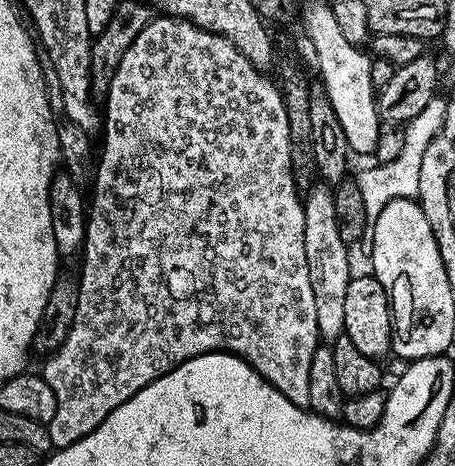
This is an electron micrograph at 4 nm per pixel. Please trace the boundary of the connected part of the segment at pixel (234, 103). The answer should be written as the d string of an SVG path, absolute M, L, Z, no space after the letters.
M153 16L152 20L144 26L142 35L138 35L138 39L134 39L134 43L130 43L126 55L122 55L122 63L118 63L118 71L114 71L114 79L106 94L108 106L105 109L103 106L102 109L104 150L101 151L100 157L98 153L98 164L94 169L94 184L91 186L91 189L93 188L92 197L90 193L90 208L87 210L88 230L84 236L82 250L84 266L81 267L80 273L78 272L80 290L78 291L78 307L74 311L74 323L64 342L50 354L45 360L48 362L45 363L44 369L42 368L42 376L46 379L46 383L50 383L50 391L54 391L54 399L56 400L54 419L50 419L47 426L53 450L70 447L70 443L82 439L87 433L98 428L106 419L106 415L110 415L110 411L114 411L114 407L129 401L139 389L146 387L163 373L168 373L174 367L178 367L186 359L194 359L203 353L233 353L235 357L241 357L242 360L247 361L250 367L254 367L254 371L258 371L258 375L262 375L262 379L266 379L275 389L282 391L282 395L286 395L286 399L290 399L290 403L301 407L307 406L310 399L310 359L314 357L316 346L321 344L322 338L318 331L318 319L314 315L314 291L310 291L310 267L306 259L306 239L304 238L304 202L301 190L296 187L290 163L290 123L284 106L284 95L280 92L277 82L273 78L271 81L268 76L267 72L256 69L254 63L250 63L250 59L246 59L246 55L242 55L242 51L238 51L238 47L234 47L234 43L230 43L222 35L206 31L182 17Z

